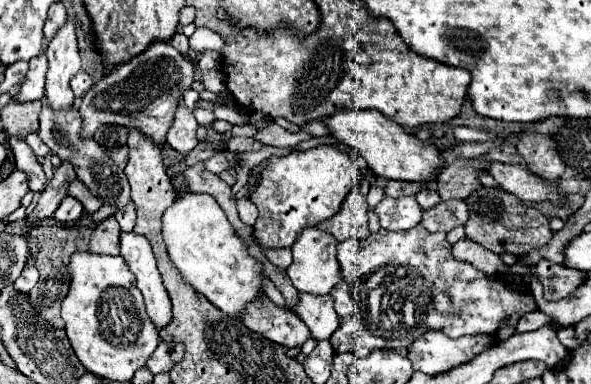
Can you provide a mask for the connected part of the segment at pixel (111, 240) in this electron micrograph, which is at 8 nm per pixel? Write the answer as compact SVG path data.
M115 216L105 218L103 222L99 222L91 234L91 242L89 242L89 252L95 254L111 254L117 256L119 248L117 248L117 240L119 240L121 228L119 222L115 220Z

